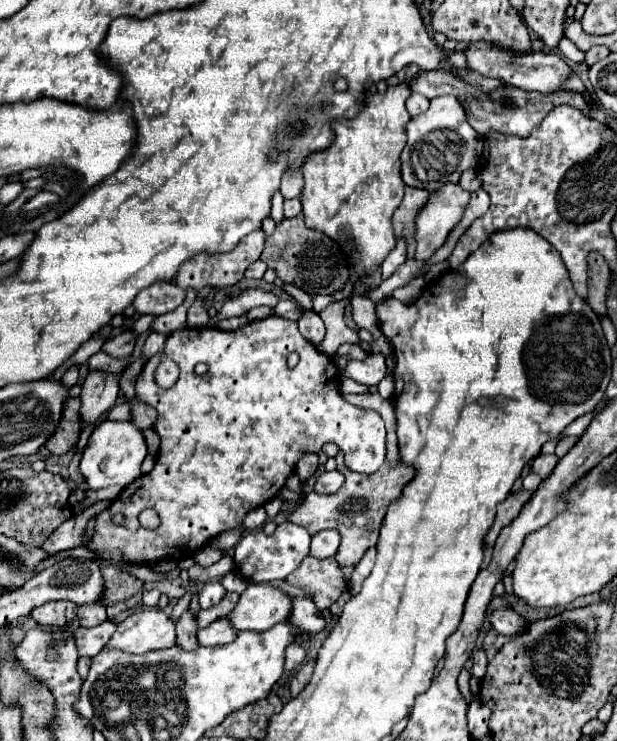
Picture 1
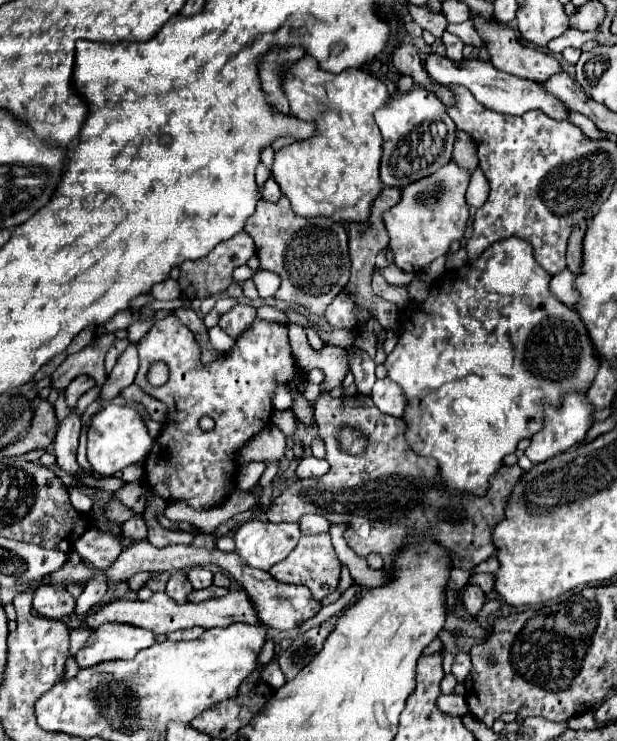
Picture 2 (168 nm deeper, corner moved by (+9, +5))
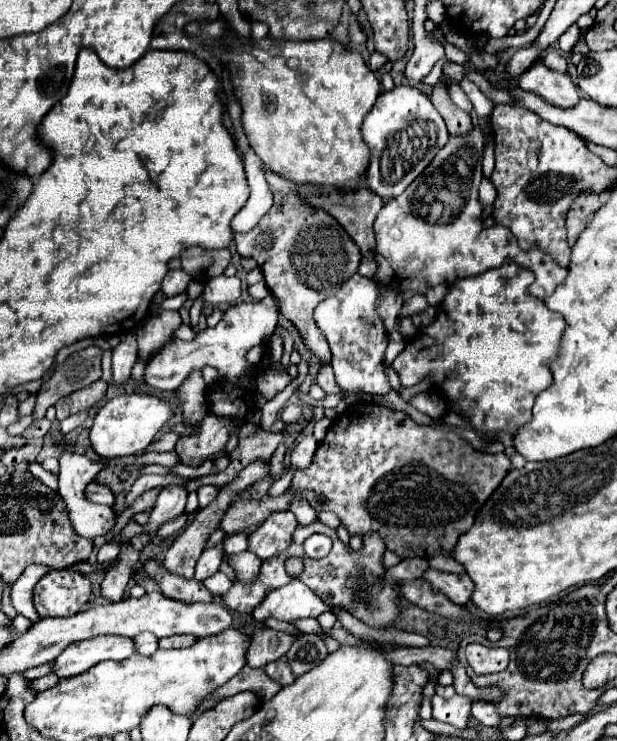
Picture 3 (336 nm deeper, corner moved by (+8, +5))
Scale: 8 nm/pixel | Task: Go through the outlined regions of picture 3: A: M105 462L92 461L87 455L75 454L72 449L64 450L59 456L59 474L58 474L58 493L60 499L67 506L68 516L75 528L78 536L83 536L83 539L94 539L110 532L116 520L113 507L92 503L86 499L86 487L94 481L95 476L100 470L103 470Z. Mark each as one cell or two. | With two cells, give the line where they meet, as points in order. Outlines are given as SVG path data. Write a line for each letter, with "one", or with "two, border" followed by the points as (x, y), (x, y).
A: one

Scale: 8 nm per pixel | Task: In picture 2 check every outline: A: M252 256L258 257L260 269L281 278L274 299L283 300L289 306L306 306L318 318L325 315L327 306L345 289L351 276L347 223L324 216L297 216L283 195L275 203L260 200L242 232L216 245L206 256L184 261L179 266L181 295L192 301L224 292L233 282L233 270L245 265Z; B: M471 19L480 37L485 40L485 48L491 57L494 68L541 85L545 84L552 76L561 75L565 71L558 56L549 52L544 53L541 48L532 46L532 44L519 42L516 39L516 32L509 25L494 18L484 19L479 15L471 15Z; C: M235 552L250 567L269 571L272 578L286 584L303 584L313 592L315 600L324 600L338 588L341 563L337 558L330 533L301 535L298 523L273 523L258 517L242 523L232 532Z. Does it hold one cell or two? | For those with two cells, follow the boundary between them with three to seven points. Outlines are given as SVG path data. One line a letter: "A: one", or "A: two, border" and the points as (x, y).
A: two, border (242, 231), (253, 242), (255, 255)
B: one
C: two, border (301, 535), (289, 554), (268, 570)

